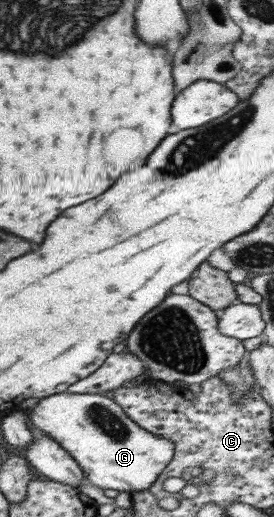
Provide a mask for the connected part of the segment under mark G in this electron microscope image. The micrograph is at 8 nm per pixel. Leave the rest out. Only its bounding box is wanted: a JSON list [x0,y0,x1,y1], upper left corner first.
[28,390,175,492]

